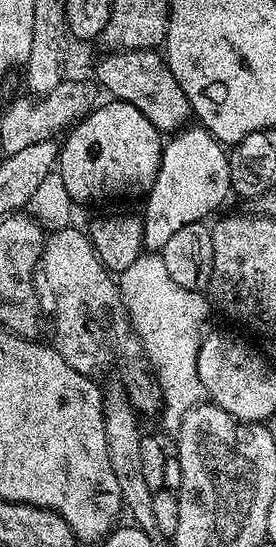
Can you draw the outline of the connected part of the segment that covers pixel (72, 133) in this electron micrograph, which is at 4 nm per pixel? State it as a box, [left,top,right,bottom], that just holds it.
[59,101,163,204]

